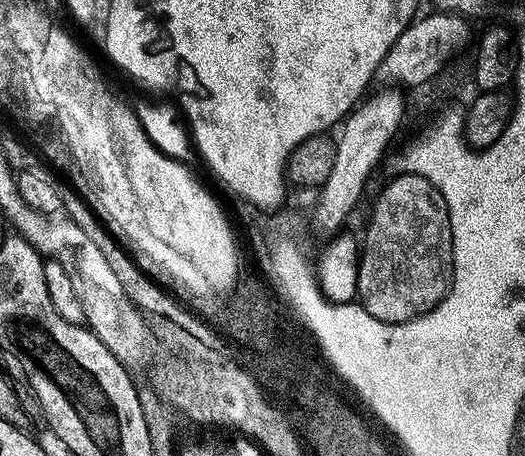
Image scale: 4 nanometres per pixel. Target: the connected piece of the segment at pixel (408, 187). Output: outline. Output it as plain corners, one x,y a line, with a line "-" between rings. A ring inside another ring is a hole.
405,171
399,175
381,190
380,197
372,204
364,240
362,236
356,283
358,302
367,312
374,314
374,318
387,324
405,324
425,316
444,301
445,294
452,287
452,227
446,202
426,178

